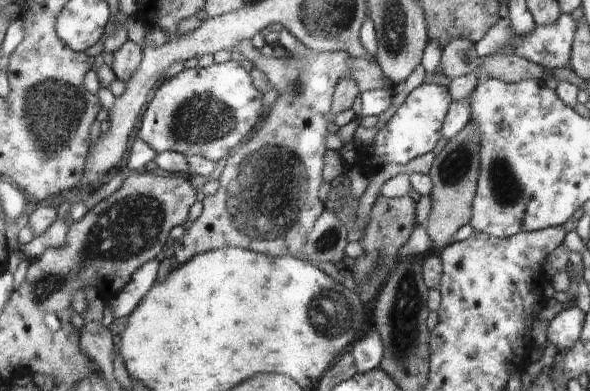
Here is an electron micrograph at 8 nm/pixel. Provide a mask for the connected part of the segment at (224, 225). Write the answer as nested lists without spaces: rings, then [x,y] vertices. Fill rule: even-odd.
[[[243,40],[237,42],[233,50],[240,50],[243,54],[244,59],[249,59],[253,63],[253,67],[263,71],[269,79],[268,83],[271,87],[277,89],[278,96],[276,101],[269,108],[268,114],[265,121],[257,129],[254,135],[250,136],[250,140],[246,142],[245,145],[237,146],[234,149],[233,155],[229,157],[229,161],[226,161],[226,165],[220,175],[219,188],[217,192],[212,196],[205,196],[203,203],[203,210],[201,215],[192,222],[188,227],[185,228],[184,234],[173,241],[174,246],[174,258],[180,263],[184,264],[191,260],[193,256],[197,254],[208,252],[209,250],[214,250],[215,248],[228,248],[236,247],[243,248],[244,250],[253,250],[254,252],[261,252],[262,254],[267,254],[268,256],[281,257],[281,256],[293,256],[303,249],[306,241],[311,233],[311,225],[316,223],[317,219],[323,215],[323,201],[319,199],[317,195],[317,189],[319,189],[319,183],[321,183],[321,169],[323,169],[323,155],[325,155],[325,137],[327,137],[327,123],[329,122],[329,113],[332,110],[332,97],[334,94],[335,86],[341,78],[348,78],[353,76],[357,85],[360,88],[361,93],[369,89],[381,89],[387,88],[393,85],[390,79],[387,79],[379,67],[376,60],[370,60],[369,58],[361,56],[360,58],[353,57],[352,54],[342,51],[336,52],[325,52],[325,53],[313,53],[308,58],[299,59],[294,56],[285,55],[285,57],[274,57],[274,56],[264,56],[261,54],[260,50],[256,49],[251,40]]]

